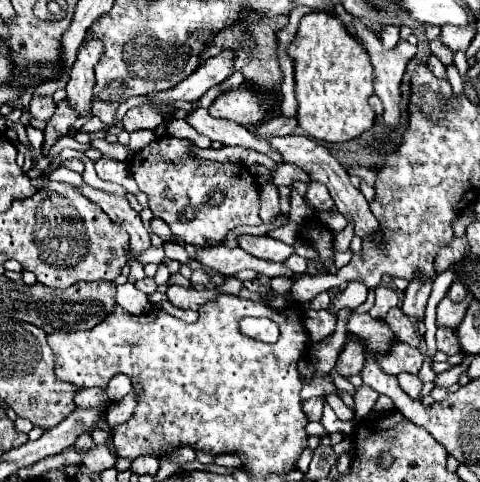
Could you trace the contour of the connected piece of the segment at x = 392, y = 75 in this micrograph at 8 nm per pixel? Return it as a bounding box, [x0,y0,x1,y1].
[354,18,416,130]

